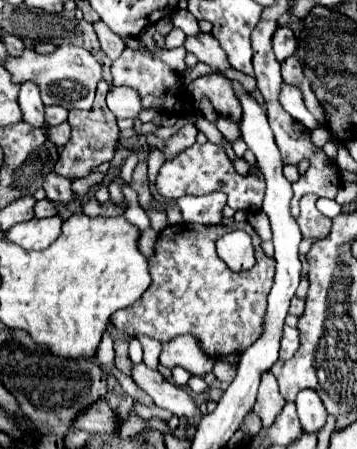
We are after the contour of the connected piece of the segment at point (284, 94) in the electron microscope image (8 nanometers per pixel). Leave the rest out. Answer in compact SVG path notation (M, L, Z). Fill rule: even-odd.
M285 82L281 84L281 92L279 92L279 102L285 108L285 112L289 112L295 120L299 120L301 124L307 124L309 130L319 128L319 120L305 108L303 102L303 94L297 86L287 86Z

